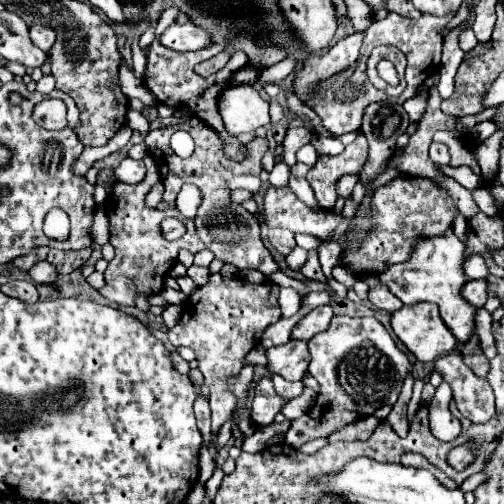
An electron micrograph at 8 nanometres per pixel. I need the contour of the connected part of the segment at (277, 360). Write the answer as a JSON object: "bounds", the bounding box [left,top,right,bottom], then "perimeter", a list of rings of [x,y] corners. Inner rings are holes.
{"bounds":[266,340,310,380],"perimeter":[[[290,340],[280,346],[266,350],[266,368],[270,374],[280,374],[284,380],[302,380],[310,364],[308,344],[300,340]]]}

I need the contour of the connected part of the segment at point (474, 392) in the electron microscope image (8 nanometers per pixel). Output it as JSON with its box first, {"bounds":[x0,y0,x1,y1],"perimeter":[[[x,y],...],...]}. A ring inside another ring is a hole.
{"bounds":[434,354,494,422],"perimeter":[[[446,354],[434,362],[434,370],[442,374],[444,382],[450,384],[454,400],[464,418],[472,422],[488,422],[494,408],[494,392],[486,378],[476,376],[464,362],[460,354]]]}

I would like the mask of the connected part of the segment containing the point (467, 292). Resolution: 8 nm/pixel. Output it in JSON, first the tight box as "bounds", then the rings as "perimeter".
{"bounds":[462,280,488,308],"perimeter":[[[470,280],[464,286],[462,294],[470,304],[474,304],[476,308],[482,308],[488,300],[488,282],[486,280]]]}

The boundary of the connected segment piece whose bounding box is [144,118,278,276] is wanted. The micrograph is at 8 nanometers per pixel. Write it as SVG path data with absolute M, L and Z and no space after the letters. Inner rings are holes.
M188 118L188 120L184 120L176 126L170 126L170 128L152 130L146 136L144 142L146 142L148 152L152 154L152 158L158 164L160 180L166 188L162 200L168 206L174 206L176 194L180 192L180 186L184 182L192 182L200 188L204 200L202 200L202 204L198 208L198 214L194 218L196 232L204 240L208 250L212 250L216 254L216 258L224 260L226 264L234 264L238 270L254 268L254 270L260 270L266 276L270 276L272 272L278 272L278 264L274 262L274 258L270 256L270 252L264 248L264 244L260 240L260 222L258 222L258 218L254 214L248 214L240 204L232 204L230 202L230 192L226 188L228 180L234 178L236 174L256 174L256 176L260 174L260 170L262 170L260 160L262 160L264 152L268 150L268 140L266 138L256 138L250 144L246 144L248 146L248 158L240 164L236 164L236 162L232 162L224 156L222 142L220 142L218 134L212 128L208 128L202 120L194 120L194 118ZM176 130L186 130L196 142L196 150L188 160L178 158L170 148L170 136Z

